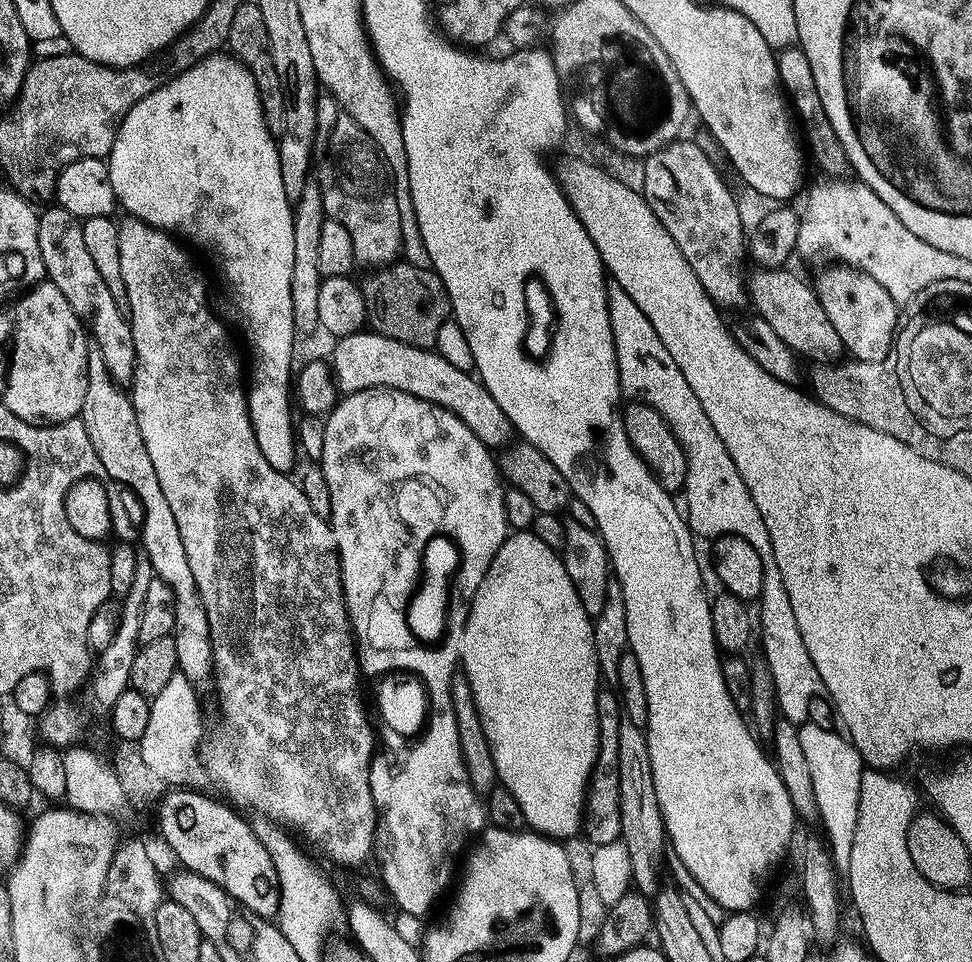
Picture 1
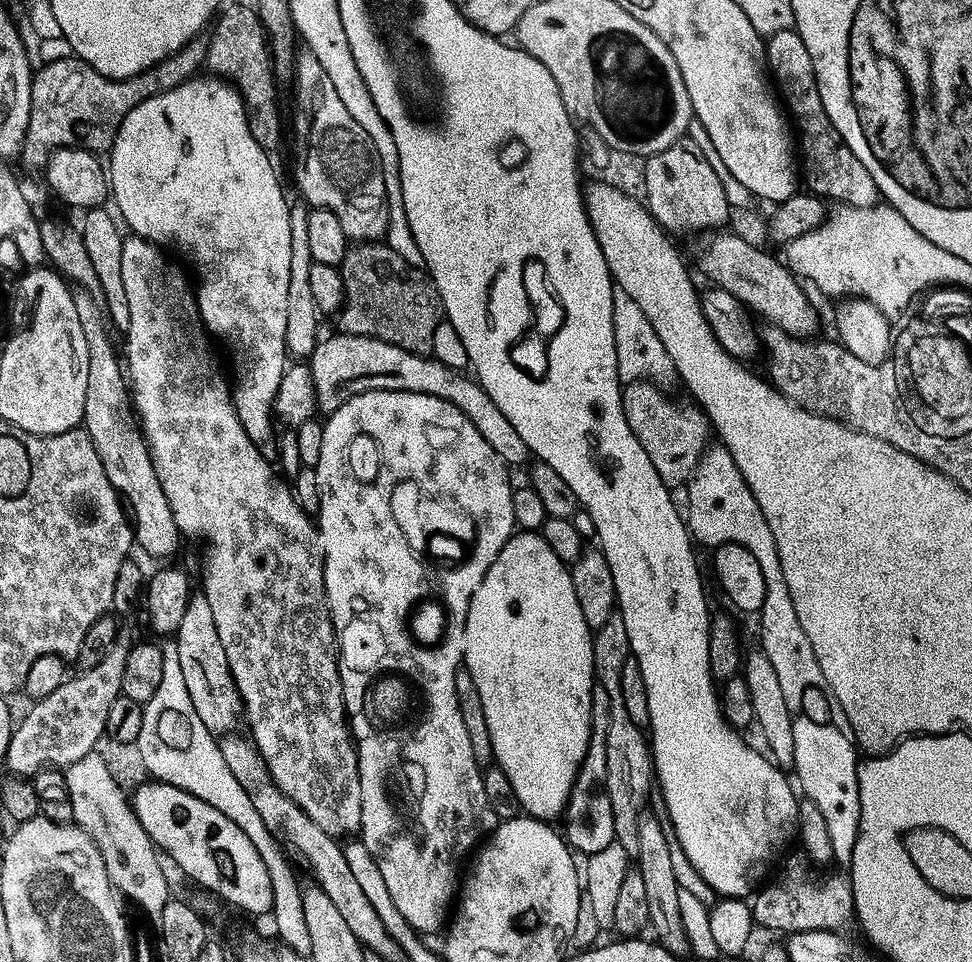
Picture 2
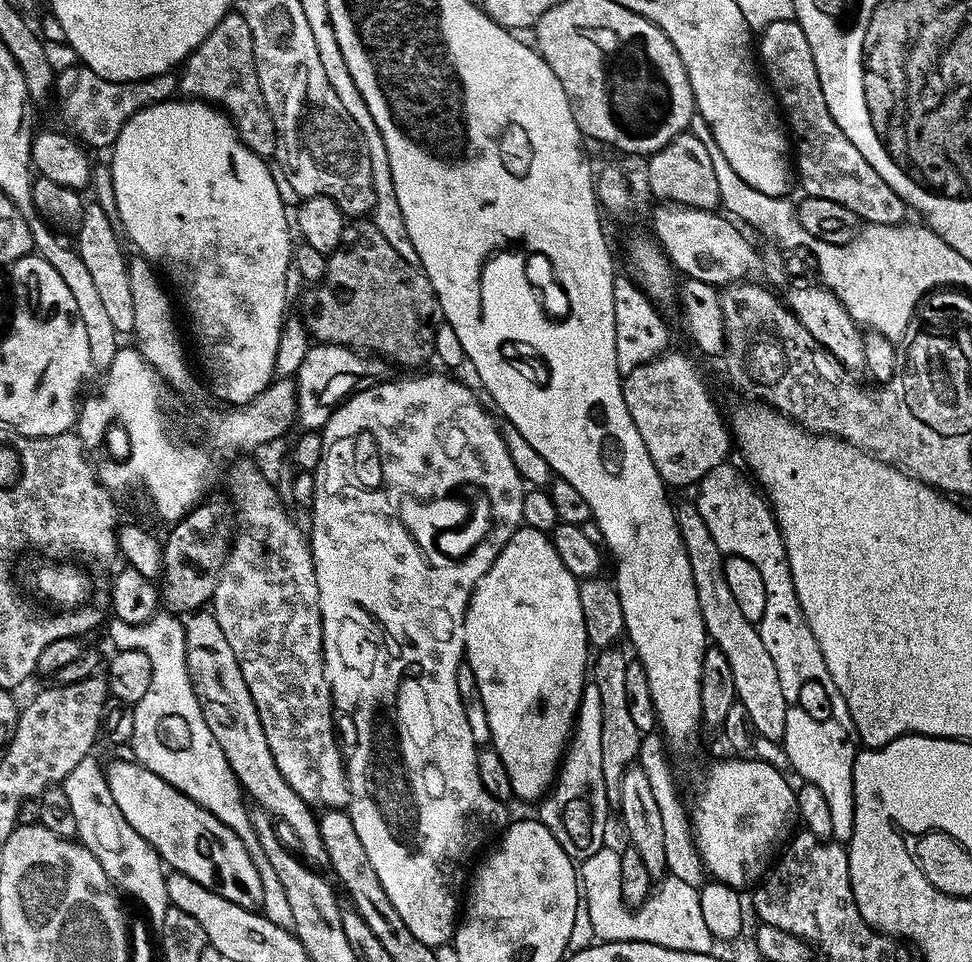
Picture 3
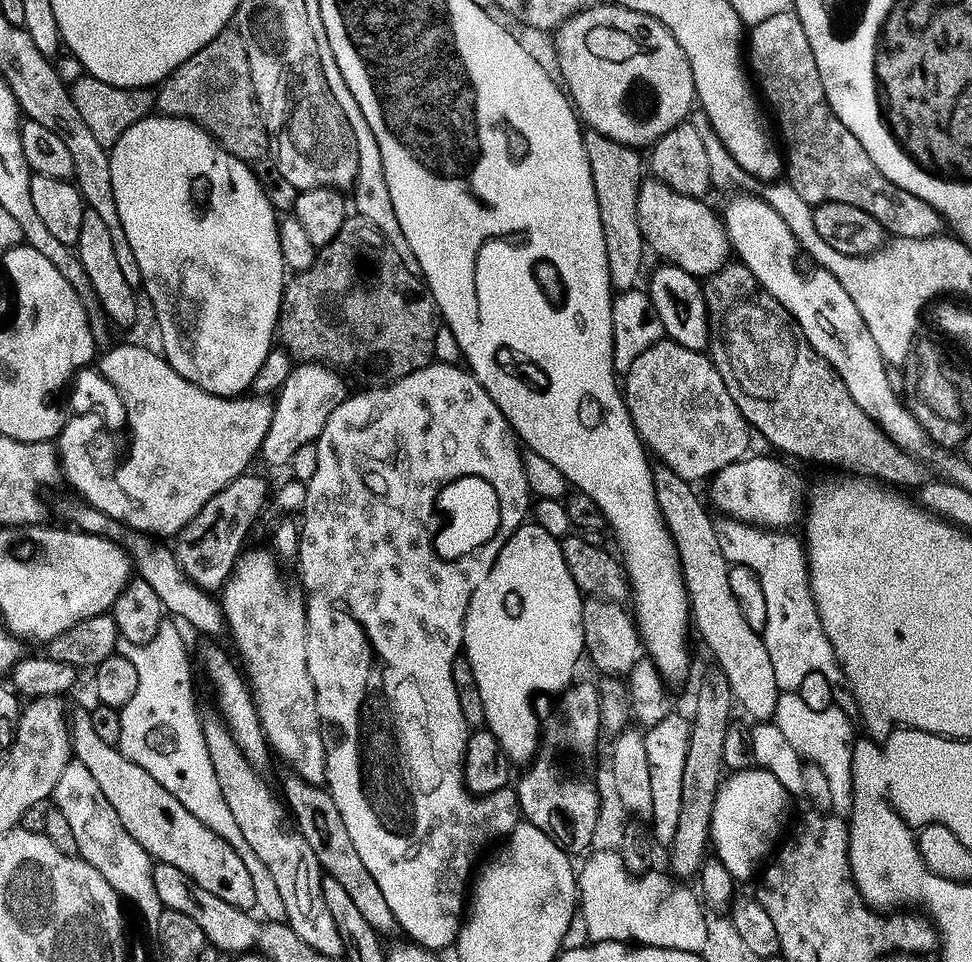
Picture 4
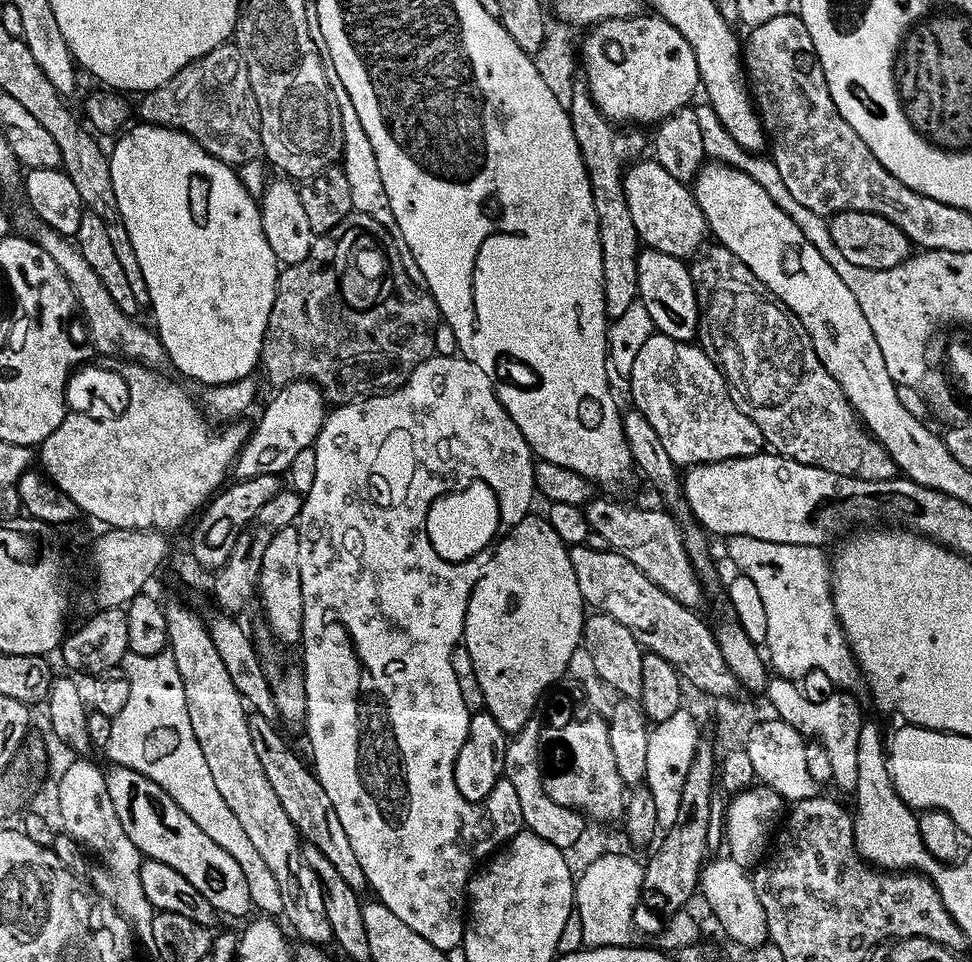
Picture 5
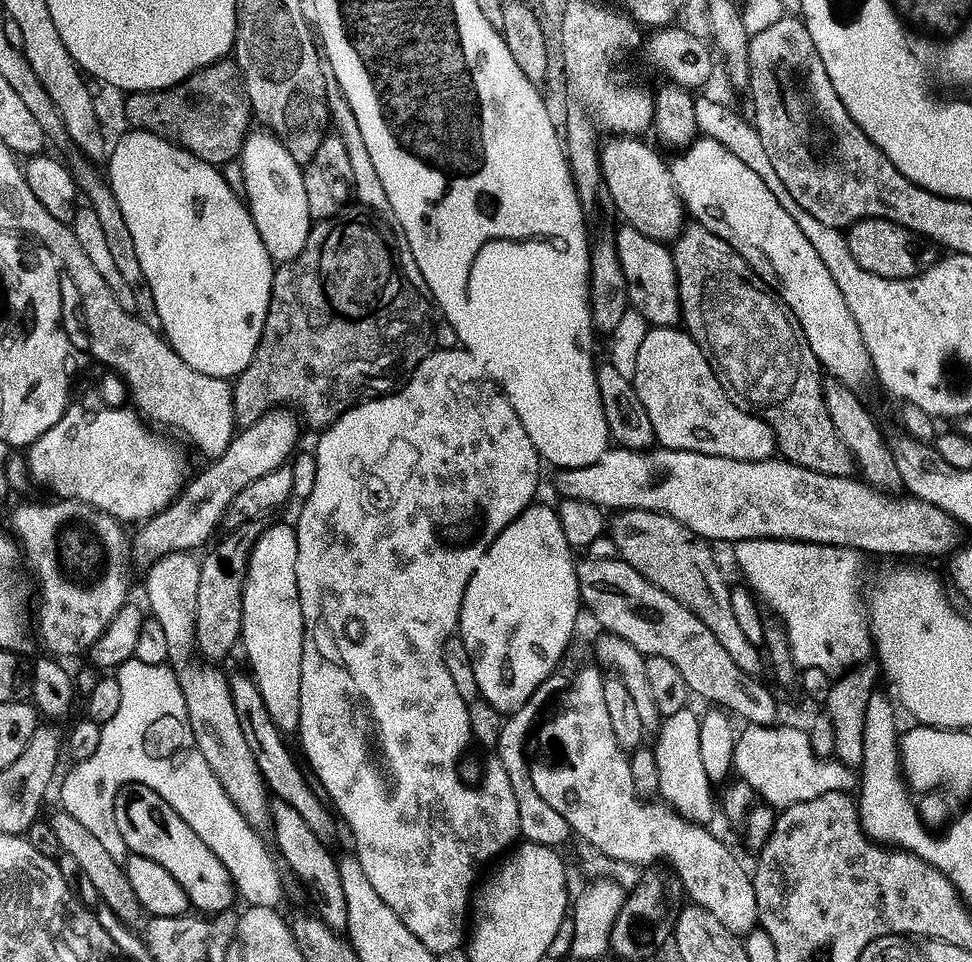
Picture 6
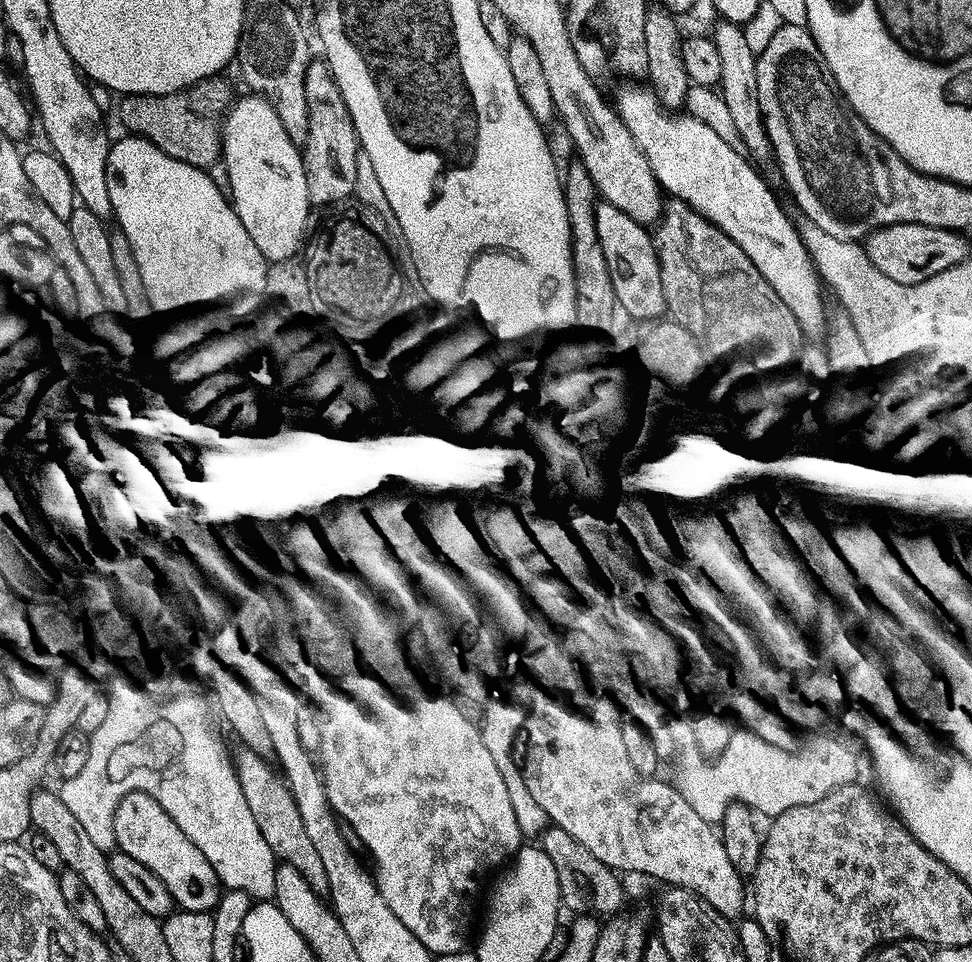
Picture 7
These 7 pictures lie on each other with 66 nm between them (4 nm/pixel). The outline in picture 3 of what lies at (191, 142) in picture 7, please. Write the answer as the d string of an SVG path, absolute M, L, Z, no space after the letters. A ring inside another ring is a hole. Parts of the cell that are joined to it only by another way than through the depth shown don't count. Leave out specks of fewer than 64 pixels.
M230 10L222 18L222 22L218 22L218 26L214 26L214 30L210 30L210 34L206 39L200 43L193 52L188 55L187 60L184 61L182 65L182 71L184 73L179 73L178 76L178 92L181 97L187 98L189 100L202 100L206 104L211 104L219 109L221 109L225 116L232 121L233 126L236 127L236 133L240 135L240 140L245 144L245 146L250 149L254 154L263 156L265 158L272 158L276 155L276 131L274 130L274 118L270 118L270 110L266 106L264 101L264 95L262 90L258 86L258 74L256 73L256 59L254 58L254 38L250 34L250 26L246 26L246 18L239 11Z

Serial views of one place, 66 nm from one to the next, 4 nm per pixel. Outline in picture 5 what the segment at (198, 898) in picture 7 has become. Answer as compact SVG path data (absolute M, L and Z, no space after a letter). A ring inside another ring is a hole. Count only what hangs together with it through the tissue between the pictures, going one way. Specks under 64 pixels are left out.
M112 766L109 769L104 780L106 790L110 790L110 800L114 802L114 814L118 814L122 830L126 830L130 842L138 846L141 857L166 862L166 866L174 866L174 870L178 870L178 874L182 874L182 878L186 878L186 882L190 882L190 886L194 886L194 890L198 890L202 898L206 898L206 902L210 902L210 906L216 909L217 913L224 915L225 912L228 916L247 917L253 911L252 899L250 888L246 886L246 876L242 874L238 862L234 862L234 858L230 858L230 854L226 854L226 850L222 850L222 846L214 842L214 838L209 838L202 831L202 826L198 826L194 818L190 818L190 814L186 814L186 810L182 810L178 802L174 802L174 798L170 798L170 794L166 794L162 786L158 786L158 782L129 768Z

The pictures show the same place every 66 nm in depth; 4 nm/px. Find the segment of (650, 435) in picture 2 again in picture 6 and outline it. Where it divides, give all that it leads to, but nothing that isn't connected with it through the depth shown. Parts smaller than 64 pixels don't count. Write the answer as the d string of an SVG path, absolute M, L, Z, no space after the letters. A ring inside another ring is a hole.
M649 327L631 382L650 416L655 443L661 448L735 460L766 460L777 451L772 427L736 405L713 361L683 327Z

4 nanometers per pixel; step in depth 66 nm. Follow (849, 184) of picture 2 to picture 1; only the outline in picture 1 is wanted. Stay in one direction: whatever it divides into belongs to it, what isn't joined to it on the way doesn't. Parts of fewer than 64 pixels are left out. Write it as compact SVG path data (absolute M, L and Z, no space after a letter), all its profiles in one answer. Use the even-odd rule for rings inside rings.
M798 46L781 48L776 58L776 69L780 75L781 89L790 101L791 111L802 129L802 136L810 156L812 151L817 166L824 171L821 173L832 178L843 177L849 171L846 150L842 150L842 142L838 142L838 134L834 134L834 126L830 126L830 118L826 118L822 98L818 98L818 86L814 86L814 70L810 70L806 54Z

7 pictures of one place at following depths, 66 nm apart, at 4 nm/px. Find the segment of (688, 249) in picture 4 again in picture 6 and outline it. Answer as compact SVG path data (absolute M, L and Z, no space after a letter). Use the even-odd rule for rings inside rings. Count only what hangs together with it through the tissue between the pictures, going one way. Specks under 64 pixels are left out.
M613 135L603 141L600 169L604 175L607 199L620 211L620 220L646 238L661 242L675 241L686 224L686 209L672 181L669 161L663 160L643 139Z

